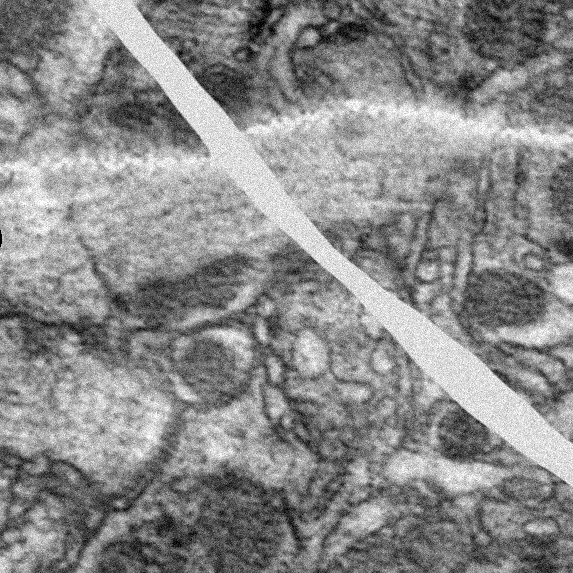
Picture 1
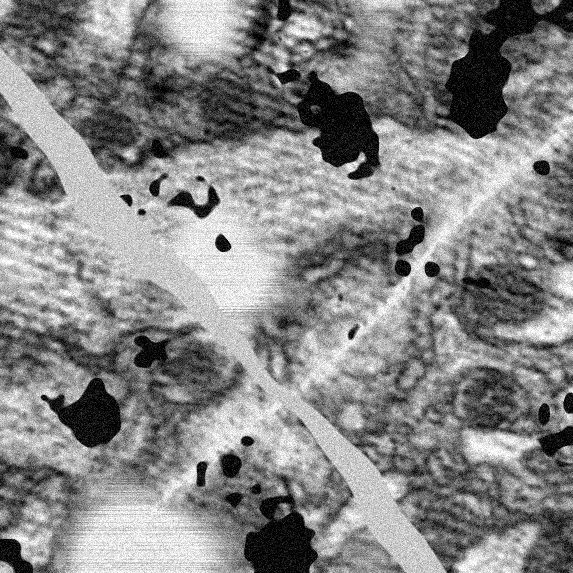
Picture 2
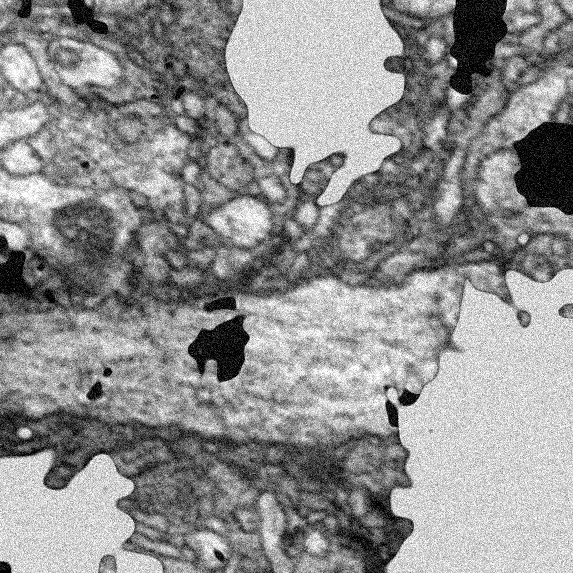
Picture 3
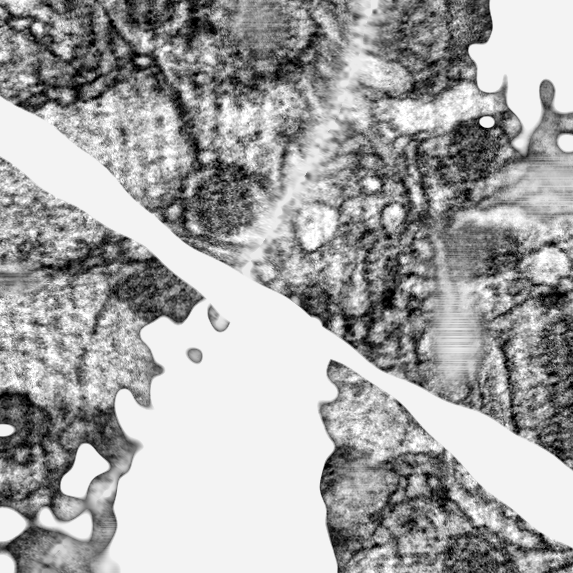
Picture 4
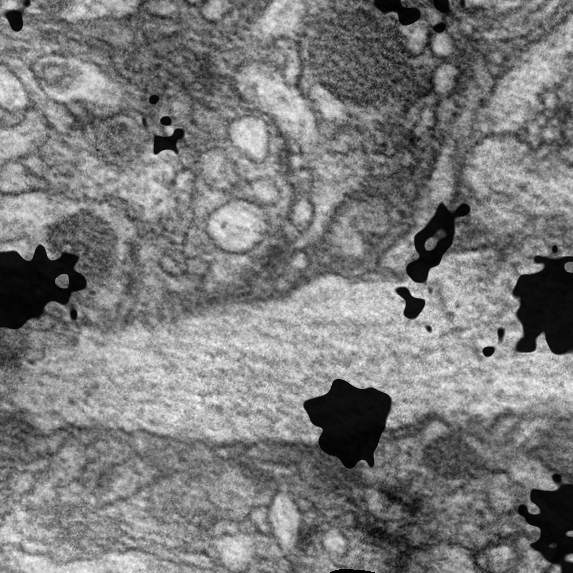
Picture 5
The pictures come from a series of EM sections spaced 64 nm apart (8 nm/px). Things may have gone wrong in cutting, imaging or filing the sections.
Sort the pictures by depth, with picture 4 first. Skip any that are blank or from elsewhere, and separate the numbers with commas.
4, 1, 2, 5, 3

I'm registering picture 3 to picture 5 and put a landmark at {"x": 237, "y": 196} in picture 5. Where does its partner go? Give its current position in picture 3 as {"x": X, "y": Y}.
{"x": 244, "y": 192}

